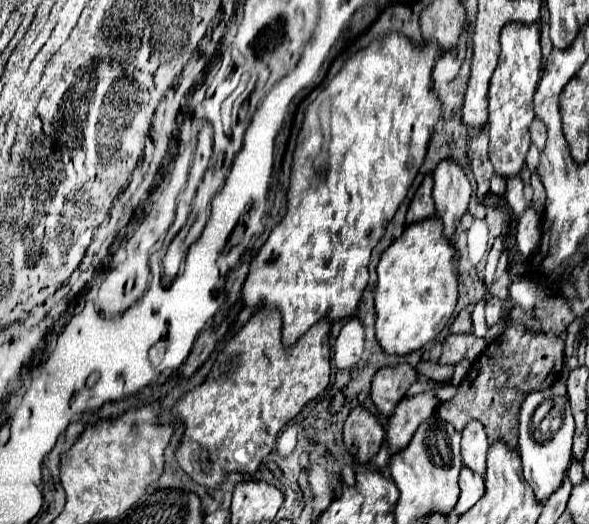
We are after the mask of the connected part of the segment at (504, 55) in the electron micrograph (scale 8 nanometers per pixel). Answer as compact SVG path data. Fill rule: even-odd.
M507 24L501 30L501 54L499 64L491 76L487 102L489 102L489 156L495 172L501 178L517 176L525 164L527 148L531 144L529 124L535 116L533 112L533 94L541 70L541 48L539 48L539 30L535 24Z

